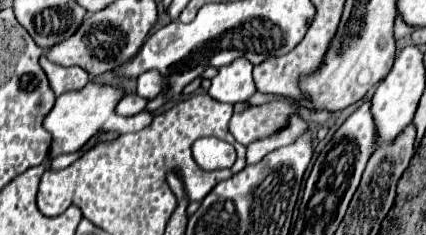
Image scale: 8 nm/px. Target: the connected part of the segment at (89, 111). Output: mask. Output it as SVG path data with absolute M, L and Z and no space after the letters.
M87 83L79 91L67 91L61 97L57 97L53 109L47 113L43 127L51 133L51 147L49 147L49 159L59 157L61 153L75 153L79 151L95 133L97 129L103 131L119 131L119 133L136 132L145 128L153 119L149 112L142 111L131 117L115 115L115 105L123 97L123 89L119 87L105 87L97 83Z

